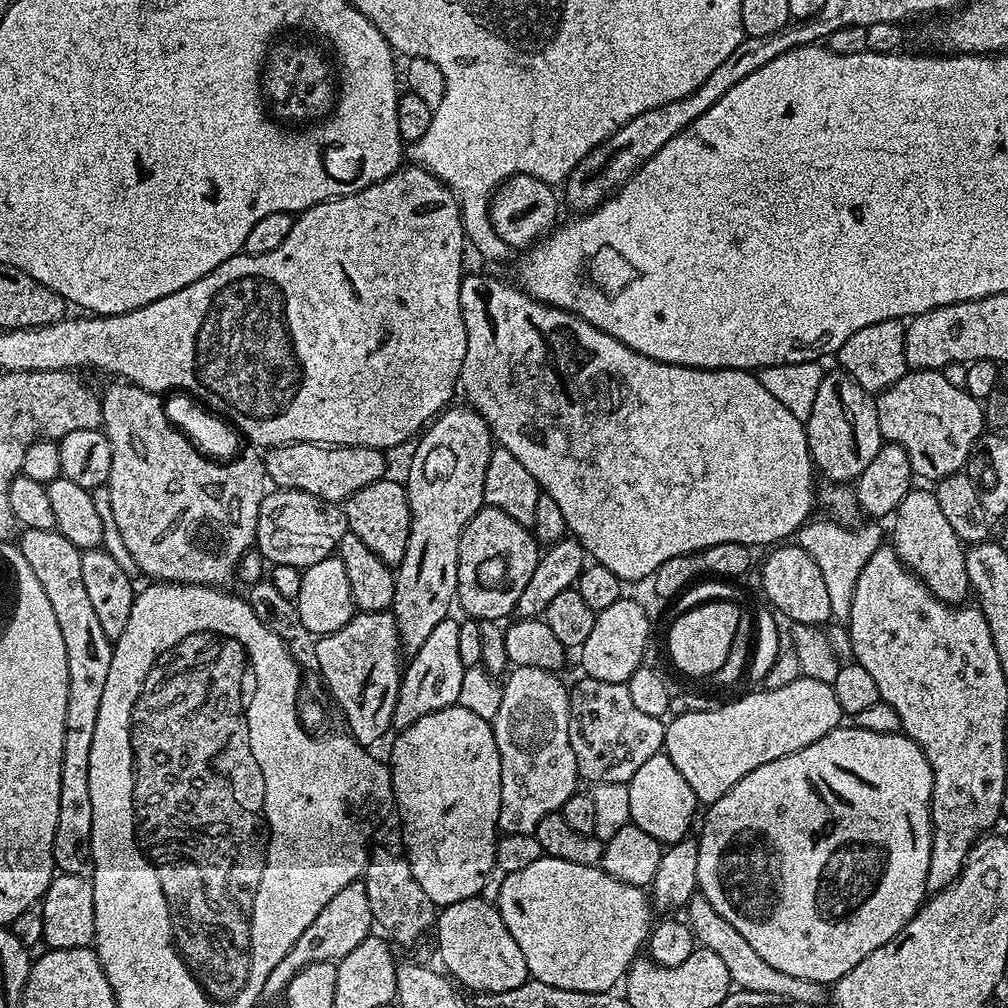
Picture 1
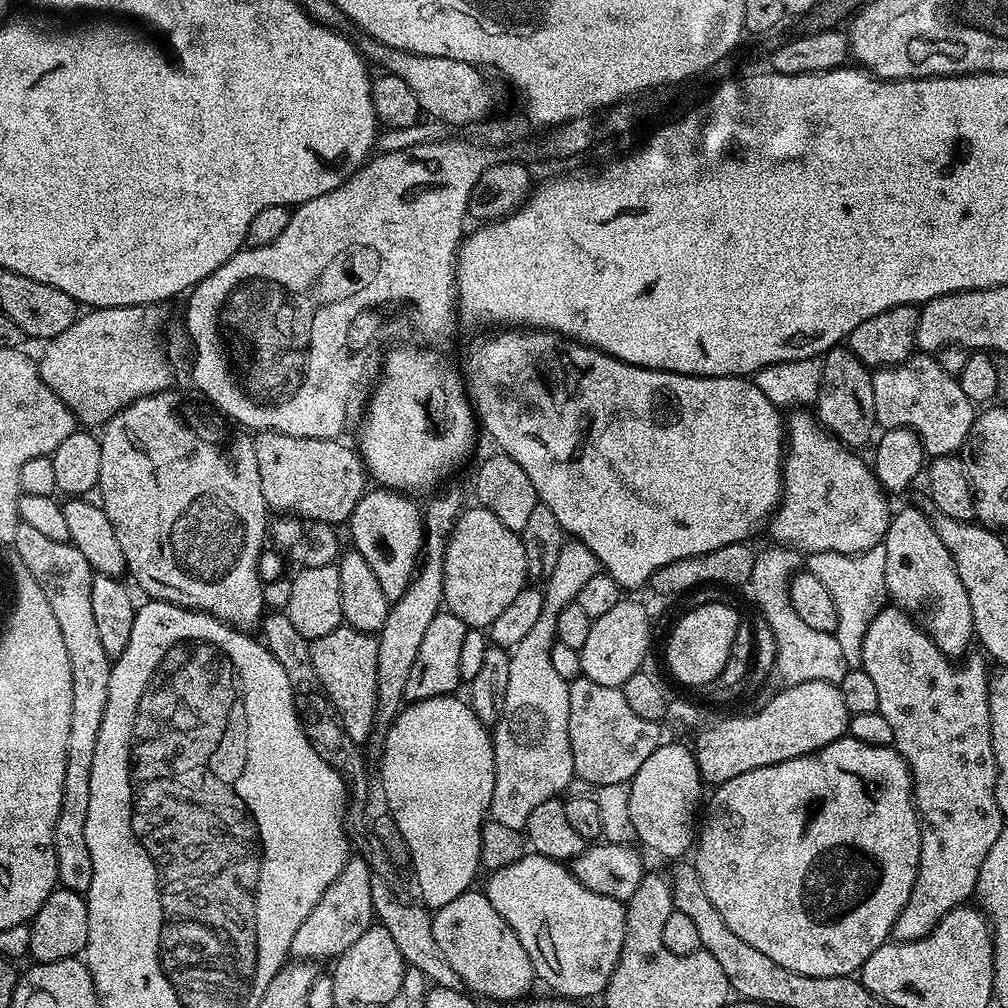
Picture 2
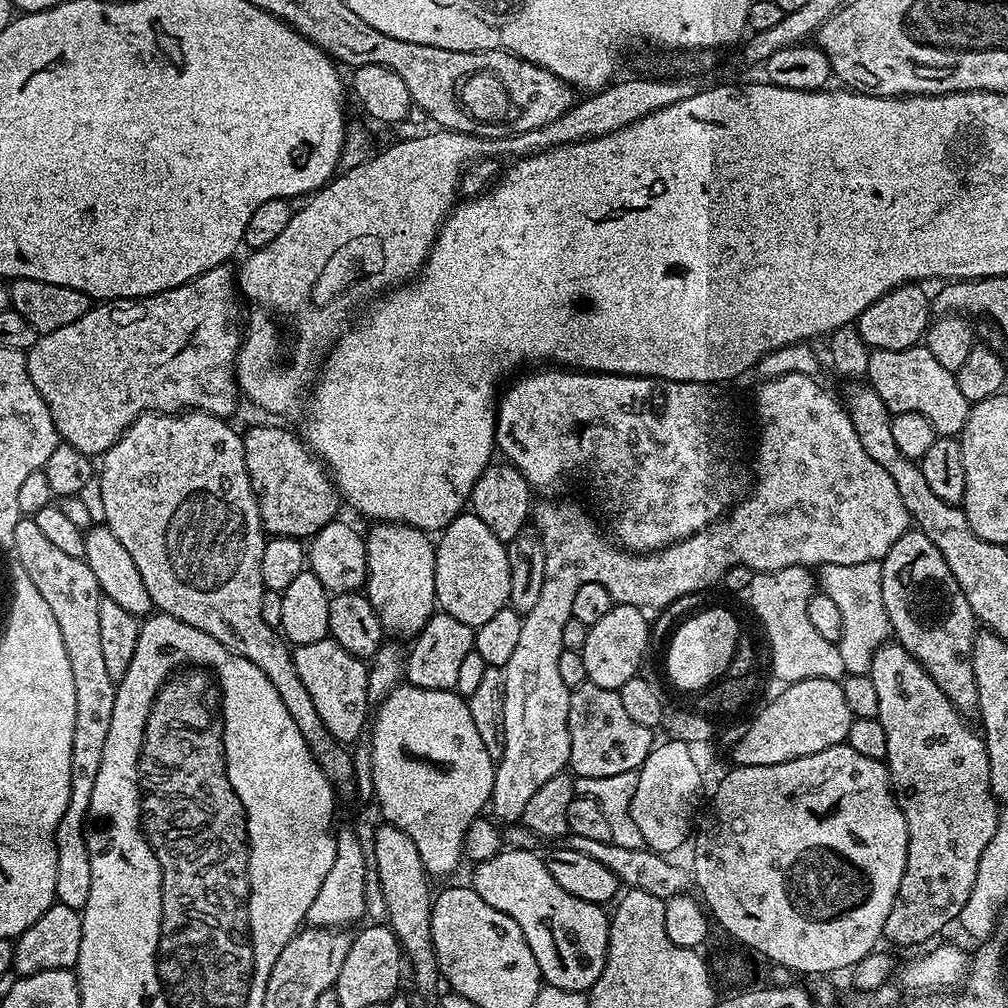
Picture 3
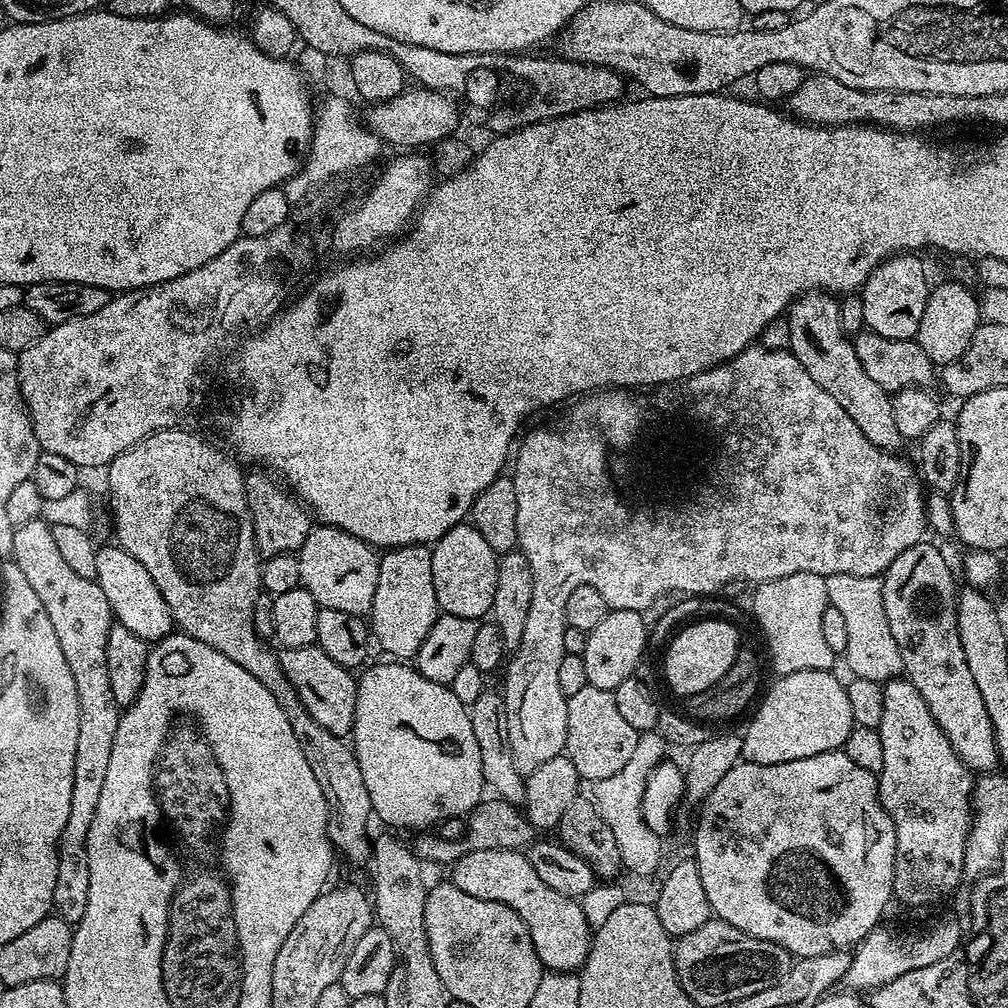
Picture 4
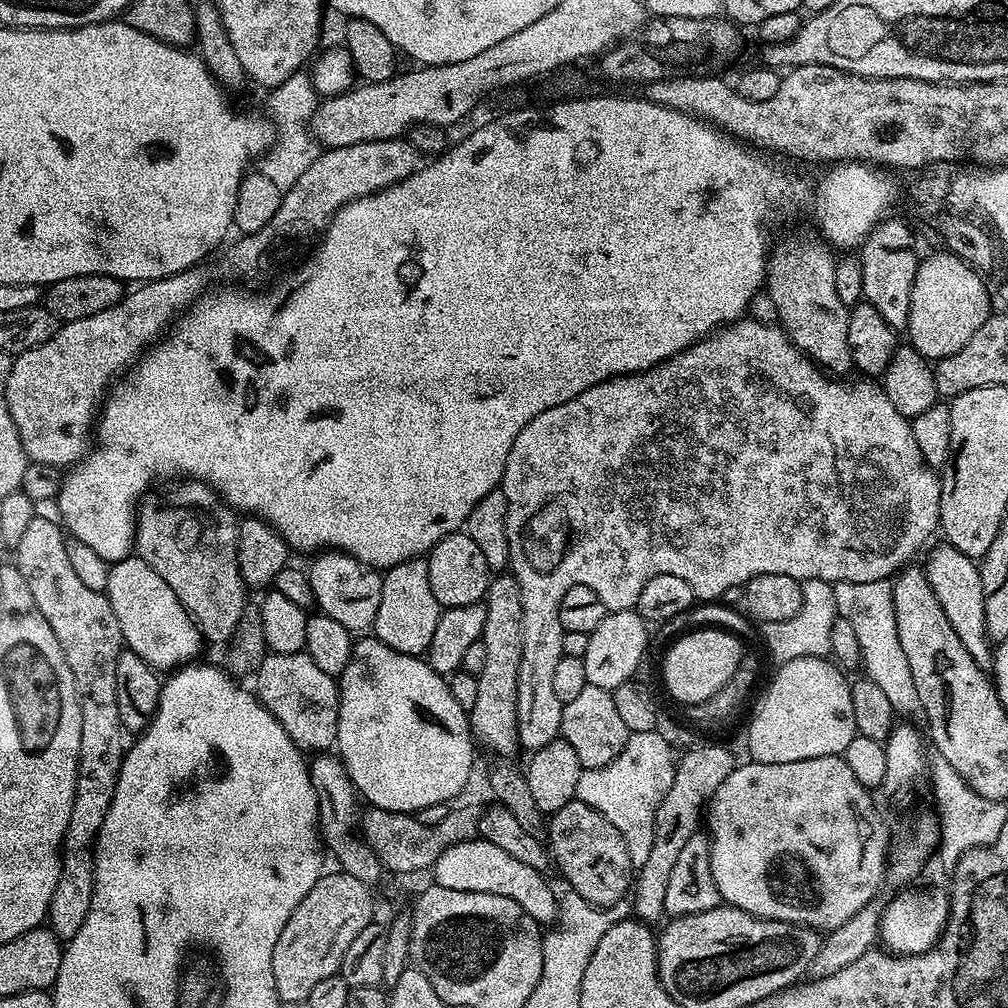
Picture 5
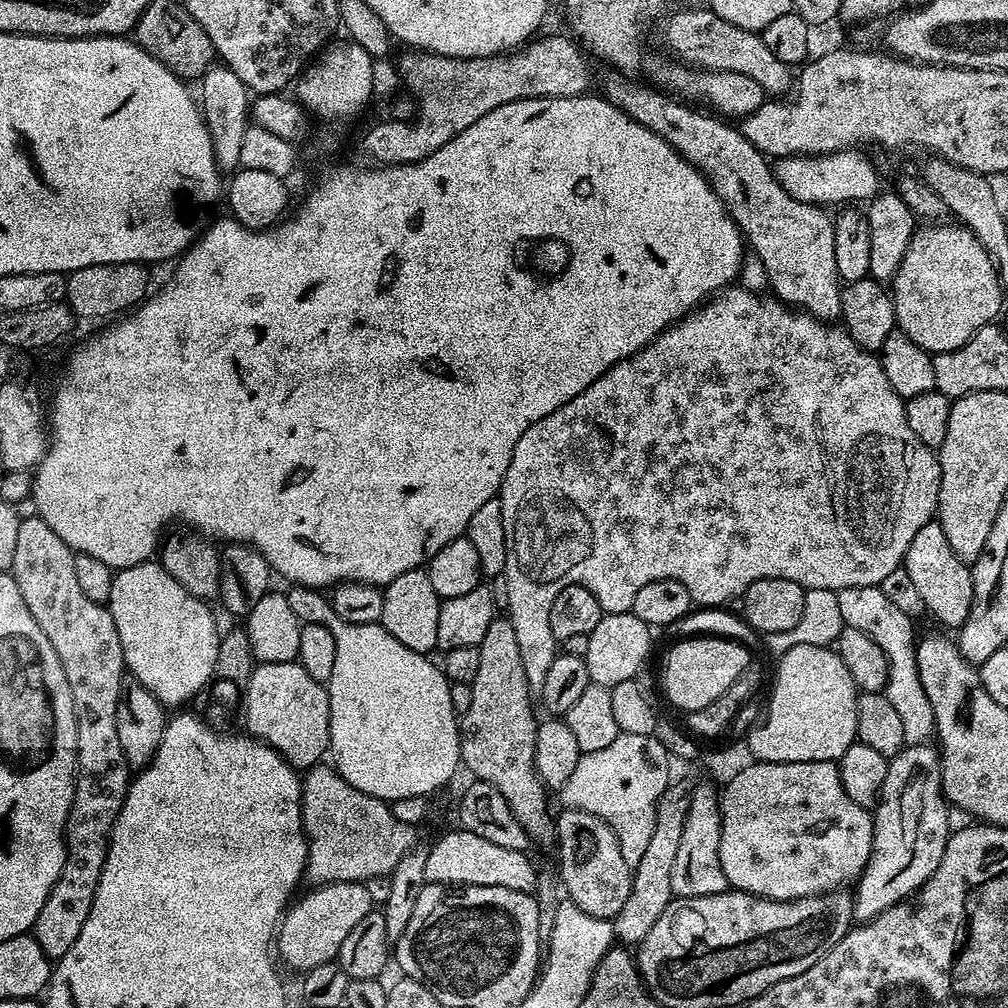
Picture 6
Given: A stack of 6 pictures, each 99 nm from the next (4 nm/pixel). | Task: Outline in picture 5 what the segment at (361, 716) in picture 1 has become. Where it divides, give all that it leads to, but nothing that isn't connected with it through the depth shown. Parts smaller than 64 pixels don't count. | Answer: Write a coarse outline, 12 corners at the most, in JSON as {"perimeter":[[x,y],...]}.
{"perimeter":[[307,652],[268,654],[256,697],[297,748],[338,734],[337,677]]}

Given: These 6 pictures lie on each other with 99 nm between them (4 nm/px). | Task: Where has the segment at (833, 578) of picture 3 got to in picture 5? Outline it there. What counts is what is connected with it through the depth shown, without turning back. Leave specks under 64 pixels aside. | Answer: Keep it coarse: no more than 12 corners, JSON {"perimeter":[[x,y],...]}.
{"perimeter":[[892,580],[832,585],[863,675],[901,717],[921,715]]}

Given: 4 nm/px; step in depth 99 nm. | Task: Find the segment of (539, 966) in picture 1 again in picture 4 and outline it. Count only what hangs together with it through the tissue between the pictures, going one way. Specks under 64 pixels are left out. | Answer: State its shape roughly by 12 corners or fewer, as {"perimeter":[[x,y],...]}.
{"perimeter":[[474,850],[450,883],[502,902],[547,971],[584,967],[594,929],[523,851]]}

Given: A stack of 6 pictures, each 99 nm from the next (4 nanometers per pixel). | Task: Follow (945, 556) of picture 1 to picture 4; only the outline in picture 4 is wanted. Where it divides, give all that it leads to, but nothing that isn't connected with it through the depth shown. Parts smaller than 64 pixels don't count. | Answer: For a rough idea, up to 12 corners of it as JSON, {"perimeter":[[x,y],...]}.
{"perimeter":[[928,543],[882,573],[903,675],[962,763],[1000,764],[958,587]]}

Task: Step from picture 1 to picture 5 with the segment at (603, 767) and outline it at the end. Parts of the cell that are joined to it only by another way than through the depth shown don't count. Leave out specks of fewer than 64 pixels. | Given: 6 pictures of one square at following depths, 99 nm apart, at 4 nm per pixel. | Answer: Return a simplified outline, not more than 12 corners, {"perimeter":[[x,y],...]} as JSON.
{"perimeter":[[607,688],[562,705],[560,736],[581,769],[622,754],[629,735]]}

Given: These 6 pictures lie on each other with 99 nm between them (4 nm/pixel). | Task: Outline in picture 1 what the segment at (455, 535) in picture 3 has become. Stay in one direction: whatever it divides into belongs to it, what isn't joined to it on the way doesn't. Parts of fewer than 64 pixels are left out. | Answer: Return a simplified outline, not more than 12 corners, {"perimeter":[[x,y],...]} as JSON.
{"perimeter":[[480,509],[458,546],[455,603],[503,621],[541,545],[502,510]]}

